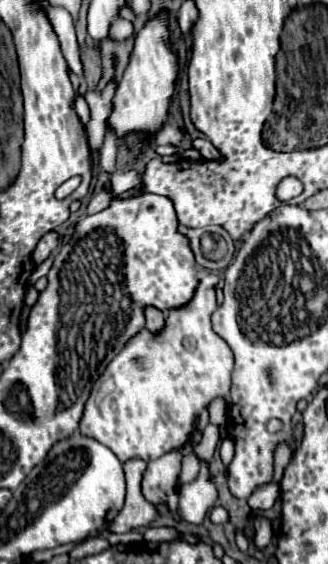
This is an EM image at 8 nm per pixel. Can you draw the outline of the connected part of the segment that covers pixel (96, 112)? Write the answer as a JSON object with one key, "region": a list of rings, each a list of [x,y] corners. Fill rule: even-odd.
{"region":[[[106,86],[104,92],[88,92],[86,102],[90,106],[90,122],[85,125],[88,132],[88,144],[92,150],[100,150],[104,142],[104,134],[108,128],[108,116],[112,114],[112,98],[116,86]]]}

